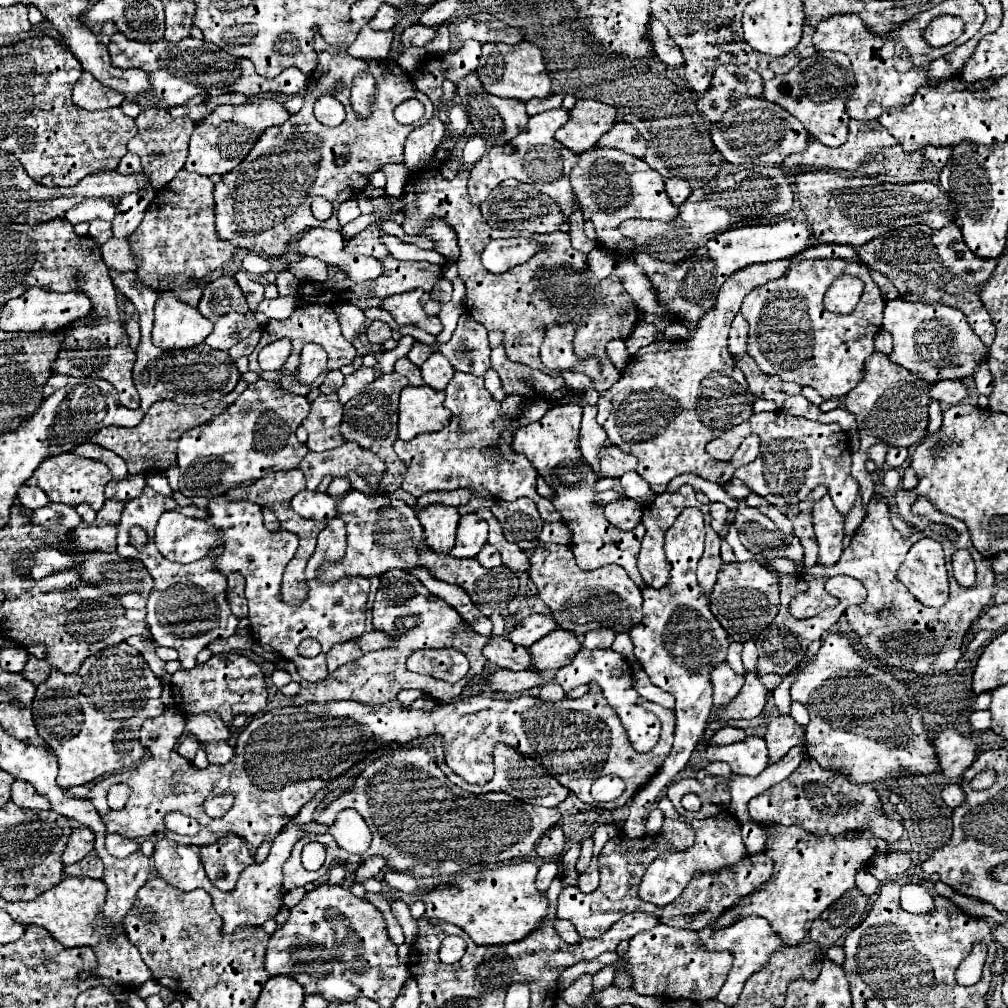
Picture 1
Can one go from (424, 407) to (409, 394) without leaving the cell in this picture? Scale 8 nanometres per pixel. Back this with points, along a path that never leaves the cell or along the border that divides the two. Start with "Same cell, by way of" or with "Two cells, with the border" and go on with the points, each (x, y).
Same cell, by way of (417, 400)

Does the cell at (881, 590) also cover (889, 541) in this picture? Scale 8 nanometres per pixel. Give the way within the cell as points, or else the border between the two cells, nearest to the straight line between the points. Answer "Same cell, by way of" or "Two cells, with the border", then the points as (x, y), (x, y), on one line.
Same cell, by way of (880, 583), (882, 572)

